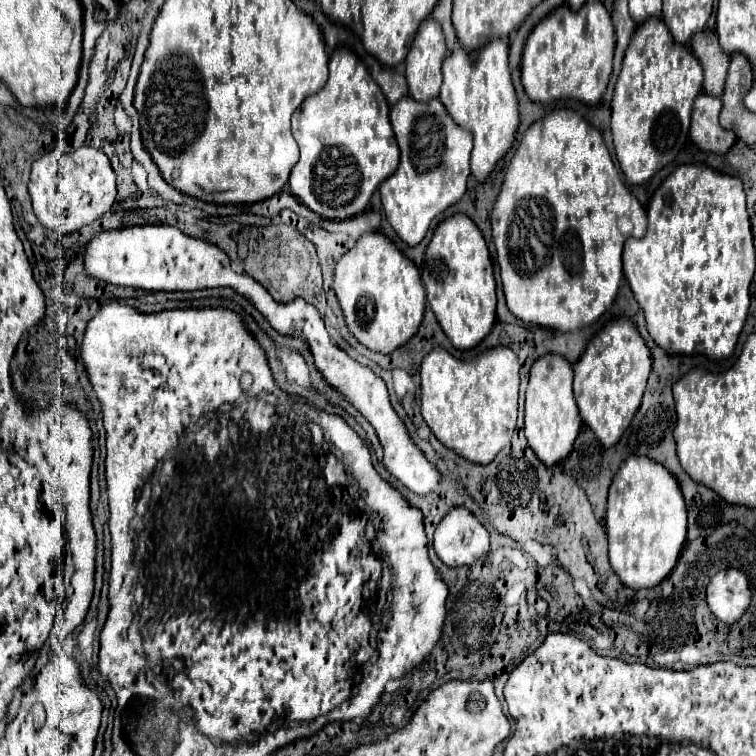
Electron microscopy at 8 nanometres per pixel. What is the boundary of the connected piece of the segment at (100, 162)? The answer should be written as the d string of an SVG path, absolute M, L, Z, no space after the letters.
M84 146L68 154L50 152L32 164L30 174L30 196L34 214L42 226L58 232L72 234L86 224L92 224L104 212L112 208L116 198L116 178L110 160L104 152Z

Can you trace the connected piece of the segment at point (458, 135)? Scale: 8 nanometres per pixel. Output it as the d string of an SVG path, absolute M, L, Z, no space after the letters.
M404 96L404 100L398 100L392 106L390 122L400 148L400 164L398 170L380 184L380 196L386 218L396 234L408 246L416 246L426 236L430 222L448 206L456 204L466 192L472 132L458 126L438 98L416 102L410 96Z

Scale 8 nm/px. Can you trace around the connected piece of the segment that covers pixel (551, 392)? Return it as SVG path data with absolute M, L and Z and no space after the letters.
M558 354L538 358L530 368L530 382L526 388L526 438L528 446L548 466L564 460L582 428L578 406L572 396L572 364Z

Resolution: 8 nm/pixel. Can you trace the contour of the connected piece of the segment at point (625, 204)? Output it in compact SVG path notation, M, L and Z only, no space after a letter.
M574 110L548 112L524 132L490 214L508 310L522 322L564 332L592 324L618 294L624 240L644 236L646 220L645 208L620 180L602 134Z

